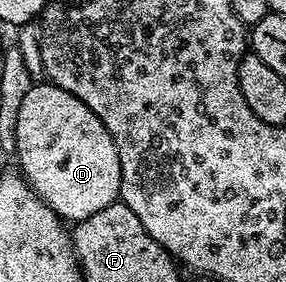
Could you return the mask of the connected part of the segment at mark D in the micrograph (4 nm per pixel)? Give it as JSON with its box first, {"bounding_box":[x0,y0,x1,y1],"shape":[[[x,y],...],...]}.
{"bounding_box":[17,80,121,224],"shape":[[[45,80],[33,84],[20,105],[17,137],[17,160],[20,173],[25,175],[29,189],[40,196],[66,223],[76,224],[103,212],[121,197],[121,165],[119,152],[115,148],[115,140],[107,132],[103,120],[83,104],[71,92],[53,85]]]}

